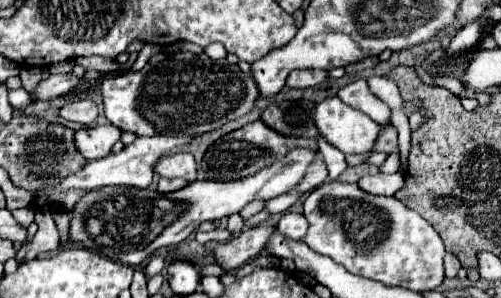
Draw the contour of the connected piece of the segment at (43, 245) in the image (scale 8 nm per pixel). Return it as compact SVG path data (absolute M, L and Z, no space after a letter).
M36 210L36 224L38 224L36 236L30 242L24 242L16 254L18 262L34 260L36 256L50 252L50 250L56 250L60 246L60 234L56 230L56 224L52 220L50 210Z

